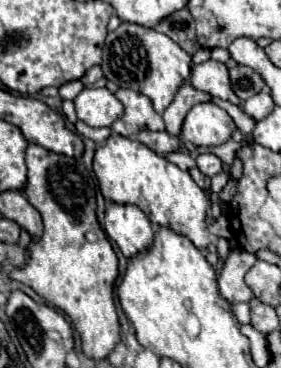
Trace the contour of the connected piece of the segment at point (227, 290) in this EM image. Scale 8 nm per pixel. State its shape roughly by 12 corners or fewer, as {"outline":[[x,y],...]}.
{"outline":[[235,248],[219,274],[219,294],[231,302],[249,302],[245,272],[255,254]]}

